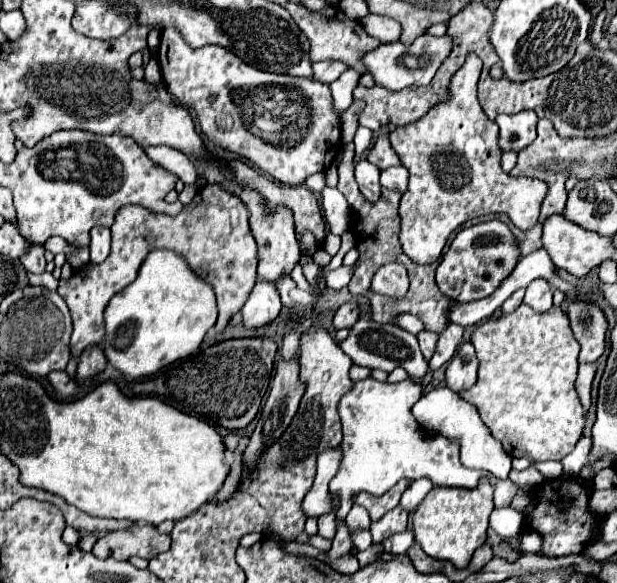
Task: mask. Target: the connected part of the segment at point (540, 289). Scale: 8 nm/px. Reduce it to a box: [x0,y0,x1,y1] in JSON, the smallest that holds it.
[524,279,552,313]

